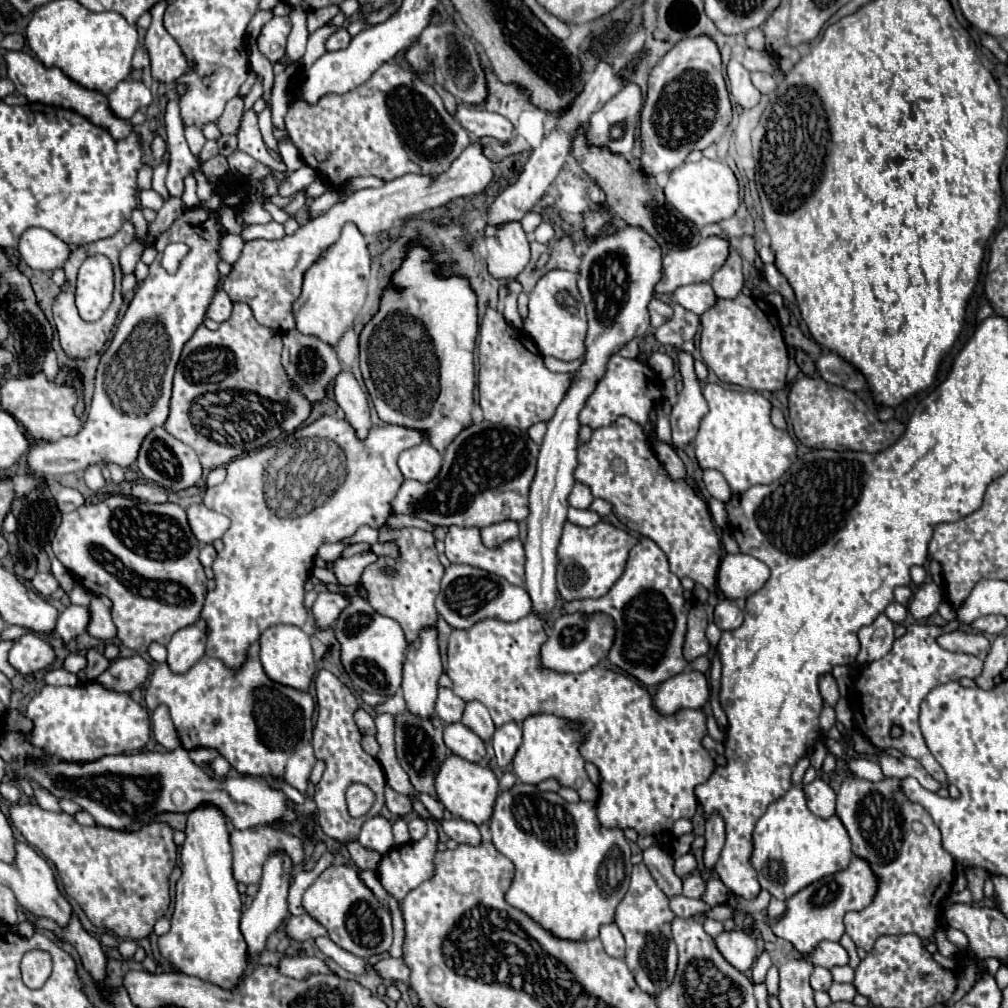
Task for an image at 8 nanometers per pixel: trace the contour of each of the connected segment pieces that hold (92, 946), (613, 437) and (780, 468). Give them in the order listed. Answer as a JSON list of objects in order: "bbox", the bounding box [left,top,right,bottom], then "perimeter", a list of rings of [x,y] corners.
[{"bbox":[36,916,106,982],"perimeter":[[[72,916],[70,924],[66,928],[60,928],[52,920],[46,920],[46,918],[38,918],[36,924],[40,928],[52,930],[58,938],[64,938],[66,942],[70,942],[78,950],[82,966],[94,978],[94,982],[104,982],[106,980],[106,956],[104,956],[104,952],[100,948],[100,942],[96,938],[92,938],[80,926],[80,922],[78,922],[76,916]]]},{"bbox":[576,418,722,594],"perimeter":[[[618,418],[608,428],[592,432],[588,444],[578,446],[576,482],[590,486],[596,498],[612,502],[614,514],[630,530],[652,538],[668,556],[670,570],[678,578],[692,578],[710,594],[716,594],[716,574],[722,558],[722,544],[704,500],[686,482],[668,478],[662,464],[650,452],[648,438],[630,418]]]},{"bbox":[694,384,796,492],"perimeter":[[[706,384],[702,392],[710,410],[702,418],[694,440],[700,466],[704,470],[714,468],[722,472],[734,492],[744,492],[756,484],[776,482],[796,460],[796,444],[788,432],[772,426],[770,400],[754,390],[738,392],[720,384]]]}]

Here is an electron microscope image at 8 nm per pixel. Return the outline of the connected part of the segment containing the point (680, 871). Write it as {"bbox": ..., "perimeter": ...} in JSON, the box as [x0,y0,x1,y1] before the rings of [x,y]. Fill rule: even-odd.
{"bbox":[674,852,696,876],"perimeter":[[[688,852],[688,854],[680,856],[680,858],[674,862],[674,870],[676,870],[678,876],[688,876],[690,872],[694,872],[694,870],[696,870],[696,858],[694,858],[694,854]]]}

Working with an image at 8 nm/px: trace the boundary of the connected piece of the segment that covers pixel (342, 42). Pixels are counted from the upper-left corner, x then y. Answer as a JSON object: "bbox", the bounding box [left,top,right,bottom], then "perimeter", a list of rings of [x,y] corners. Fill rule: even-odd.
{"bbox":[326,28,350,50],"perimeter":[[[338,28],[328,40],[326,40],[326,50],[340,50],[340,48],[346,48],[350,42],[350,36],[344,28]]]}

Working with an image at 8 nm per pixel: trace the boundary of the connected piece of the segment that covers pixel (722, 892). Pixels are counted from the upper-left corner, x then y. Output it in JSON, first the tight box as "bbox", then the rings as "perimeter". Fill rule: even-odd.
{"bbox":[704,880,730,906],"perimeter":[[[710,880],[706,884],[706,892],[704,892],[704,902],[708,902],[710,906],[718,906],[718,904],[724,904],[730,896],[730,890],[720,882],[720,880]]]}

